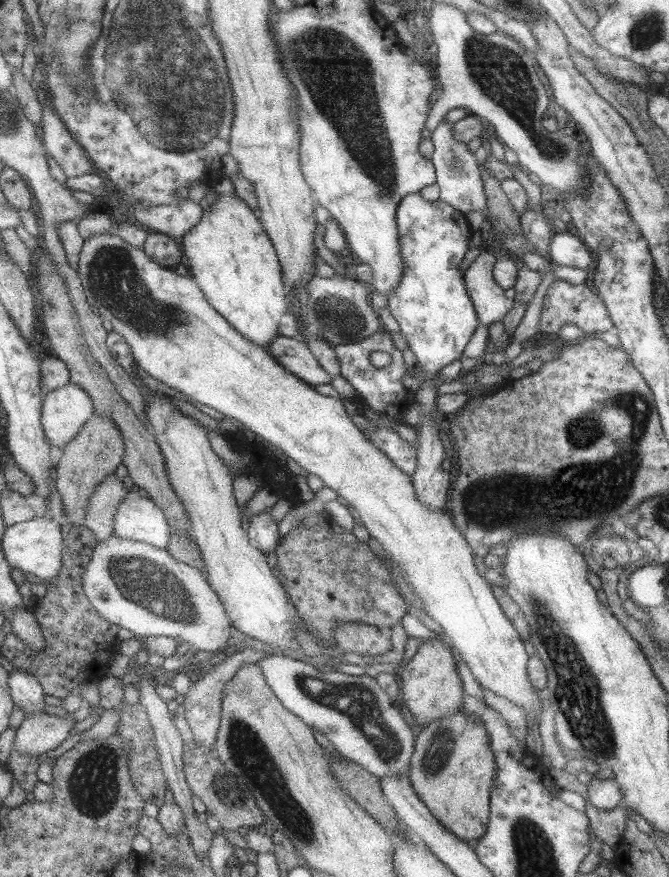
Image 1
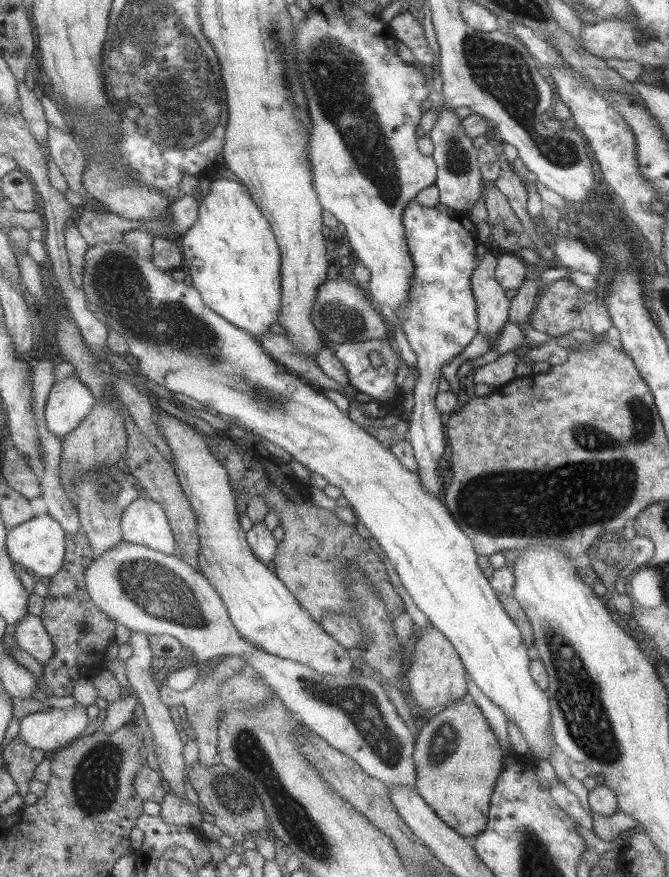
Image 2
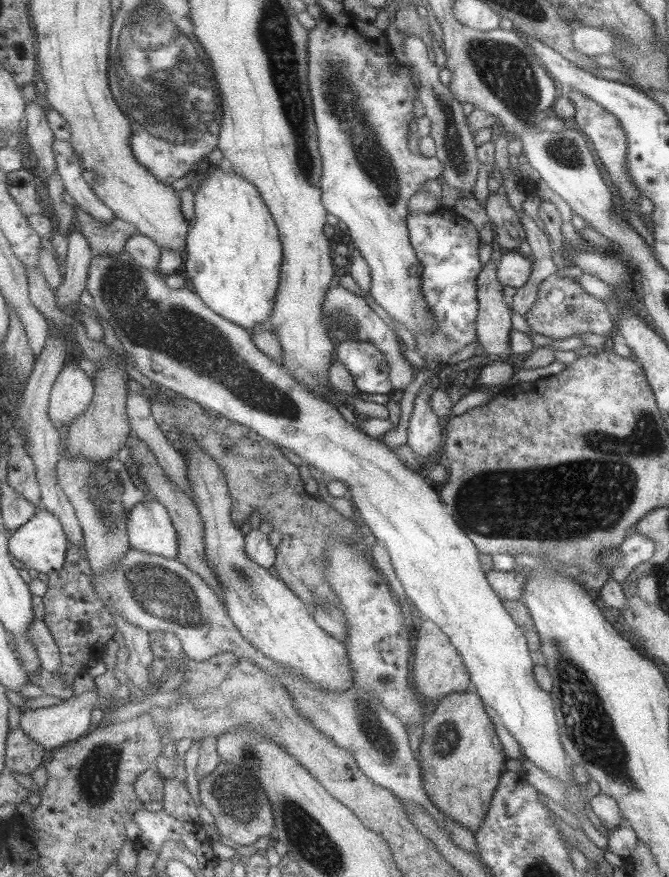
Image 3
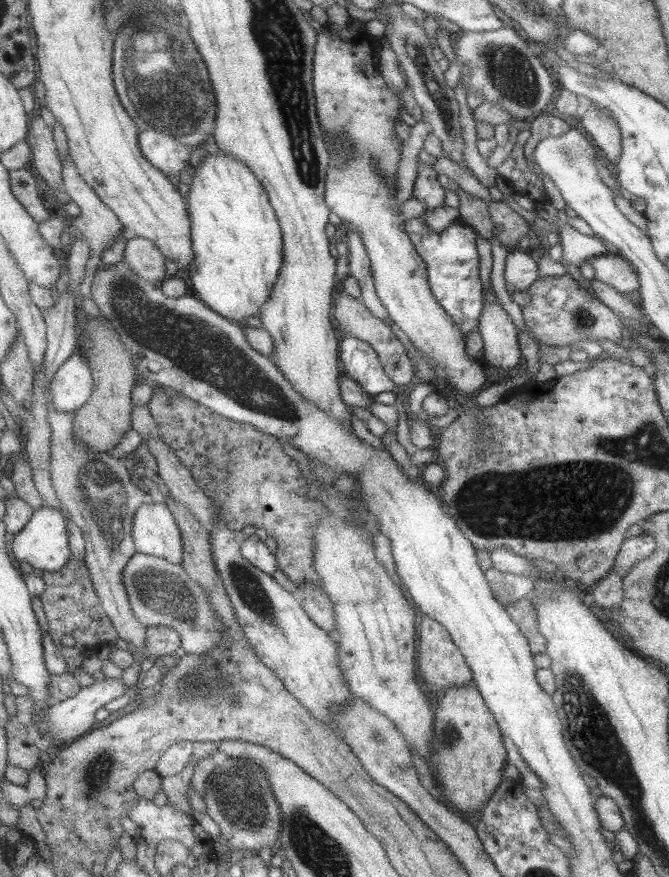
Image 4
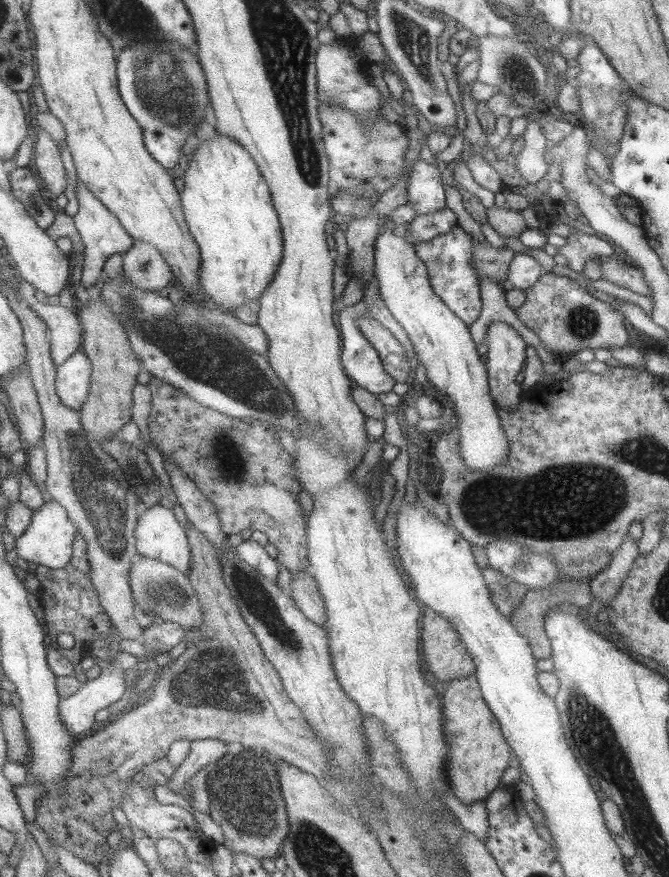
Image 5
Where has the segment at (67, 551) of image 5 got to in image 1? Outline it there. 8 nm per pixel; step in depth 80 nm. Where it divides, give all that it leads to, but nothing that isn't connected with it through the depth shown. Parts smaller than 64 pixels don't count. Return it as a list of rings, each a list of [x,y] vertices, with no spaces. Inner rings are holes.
[[[49,516],[8,526],[3,539],[3,552],[6,553],[12,568],[18,568],[37,581],[50,581],[62,571],[65,546],[62,524]]]

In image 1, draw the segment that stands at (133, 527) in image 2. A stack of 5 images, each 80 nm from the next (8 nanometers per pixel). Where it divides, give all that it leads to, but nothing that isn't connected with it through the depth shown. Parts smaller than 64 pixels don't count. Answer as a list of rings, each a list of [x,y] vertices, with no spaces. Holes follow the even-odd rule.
[[[134,488],[117,506],[114,535],[164,549],[169,544],[170,525],[153,500],[139,496]]]

